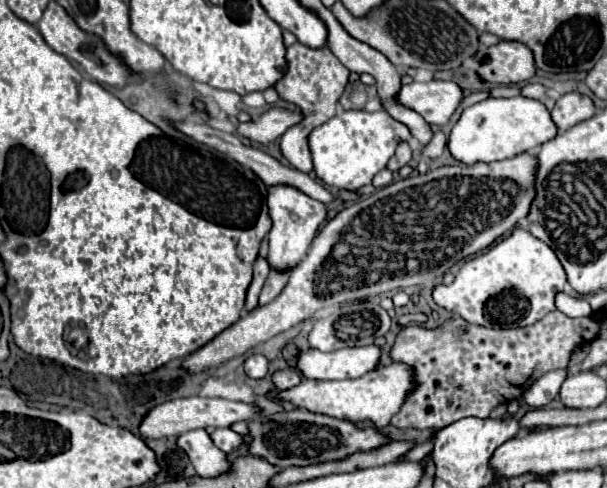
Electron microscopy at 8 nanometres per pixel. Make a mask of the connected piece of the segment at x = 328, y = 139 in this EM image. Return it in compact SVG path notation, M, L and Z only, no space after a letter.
M378 95L369 99L367 103L366 111L362 109L341 111L327 123L315 127L309 135L309 149L313 153L315 173L329 187L351 191L371 183L373 175L385 169L387 161L395 153L395 147L401 141L409 141L413 137L409 129L401 125L401 121L389 117L389 113L383 111Z

